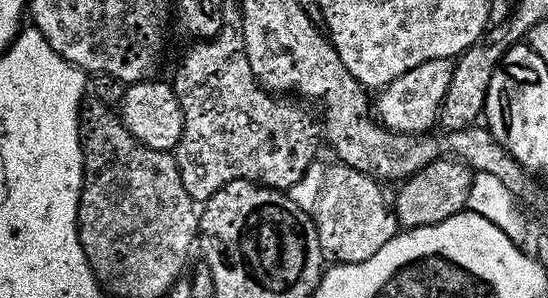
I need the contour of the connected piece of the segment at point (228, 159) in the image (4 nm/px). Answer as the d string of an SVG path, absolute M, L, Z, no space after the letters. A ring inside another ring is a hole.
M216 49L220 51L188 51L176 76L170 79L178 105L184 114L182 137L174 152L178 173L182 177L182 186L190 193L193 201L208 199L222 185L230 181L245 179L251 183L261 183L263 187L291 189L311 163L317 162L316 135L321 134L319 122L312 120L308 111L295 107L291 98L277 97L266 90L254 77L250 61L242 49Z

